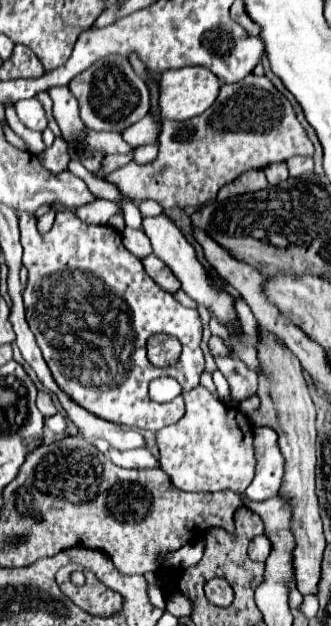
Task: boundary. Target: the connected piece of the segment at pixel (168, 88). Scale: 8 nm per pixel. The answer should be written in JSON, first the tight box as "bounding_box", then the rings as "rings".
{"bounding_box":[158,66,220,122],"rings":[[[188,66],[188,68],[180,68],[180,70],[168,70],[168,72],[160,74],[160,78],[158,78],[160,118],[178,120],[178,122],[194,118],[194,116],[202,114],[208,106],[212,106],[212,102],[218,96],[218,90],[220,90],[220,80],[216,76],[212,76],[212,72],[208,72],[206,68]]]}

